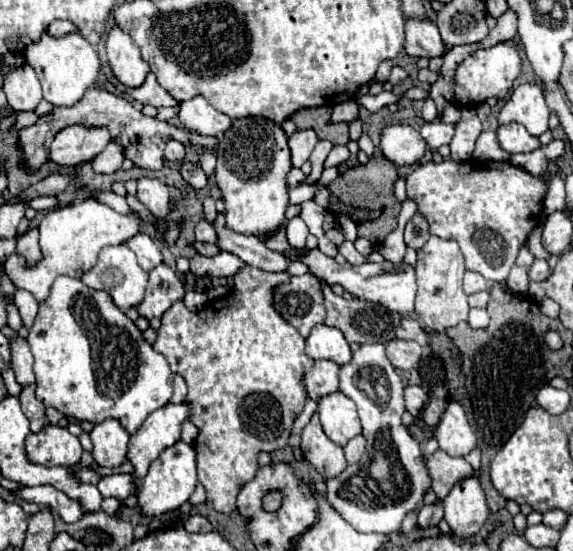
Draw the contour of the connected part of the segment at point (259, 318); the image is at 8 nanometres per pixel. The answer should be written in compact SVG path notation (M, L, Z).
M244 265L236 273L236 283L230 293L208 301L200 311L190 311L184 301L176 301L162 315L162 325L152 345L154 351L168 359L172 373L180 375L188 385L186 405L190 407L190 421L198 427L194 441L198 481L206 487L206 505L220 513L236 511L238 487L254 479L258 453L272 453L288 443L294 419L302 413L306 403L300 379L312 365L312 359L304 353L304 337L272 307L272 287L288 279L286 273L268 273Z

